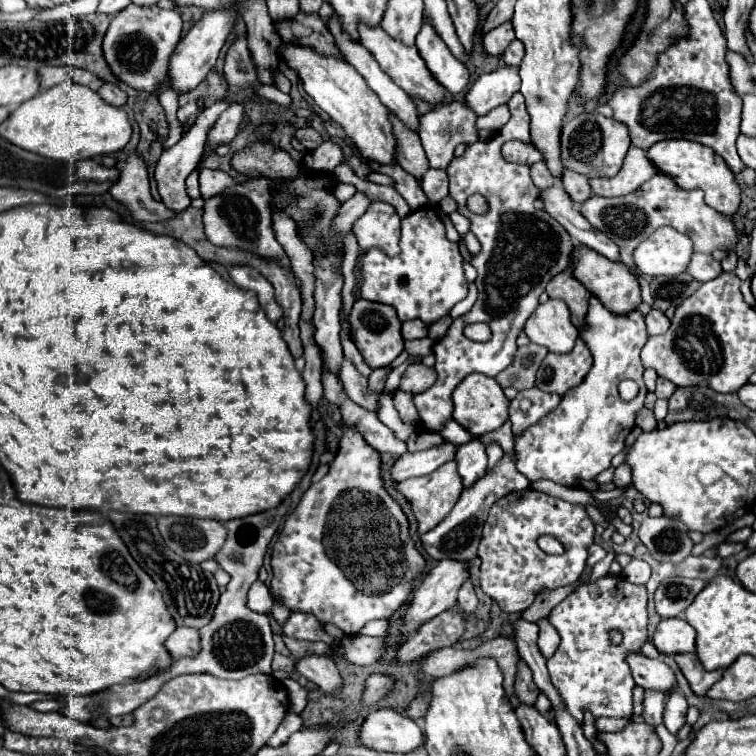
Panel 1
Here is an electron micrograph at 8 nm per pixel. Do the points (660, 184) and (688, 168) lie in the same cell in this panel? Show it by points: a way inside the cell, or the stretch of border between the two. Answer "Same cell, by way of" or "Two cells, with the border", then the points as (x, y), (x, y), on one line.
Two cells, with the border (658, 172), (672, 177), (673, 181), (681, 189), (702, 189), (705, 203), (709, 207), (712, 207), (715, 211), (720, 211), (723, 215), (732, 216)

